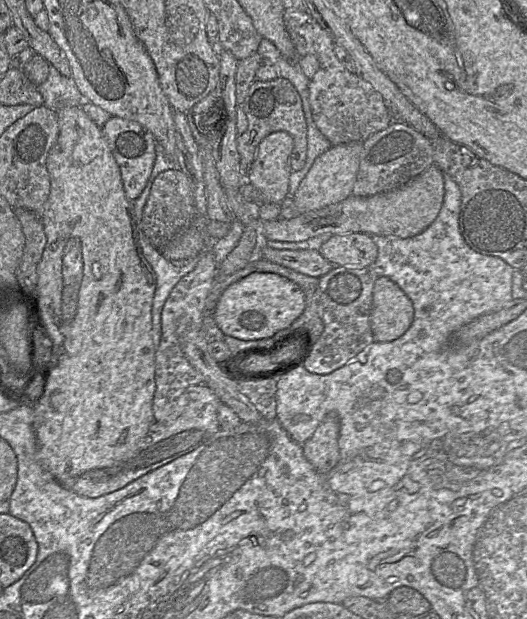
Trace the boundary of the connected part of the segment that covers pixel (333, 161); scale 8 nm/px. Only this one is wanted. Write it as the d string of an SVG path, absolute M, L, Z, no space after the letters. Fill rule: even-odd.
M355 142L331 146L318 156L292 197L300 214L322 209L350 197L357 178L361 154L362 142Z

